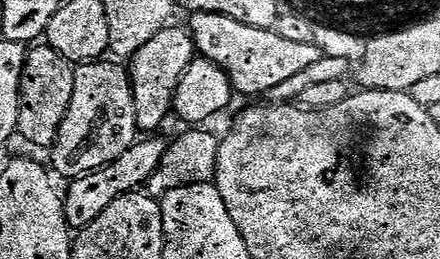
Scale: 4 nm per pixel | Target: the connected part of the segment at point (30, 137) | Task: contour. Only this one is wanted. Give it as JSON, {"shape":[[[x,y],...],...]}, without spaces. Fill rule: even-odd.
{"shape":[[[54,48],[47,50],[32,49],[27,55],[27,65],[23,68],[23,83],[19,93],[19,129],[18,137],[24,138],[31,146],[54,147],[59,136],[59,129],[69,112],[69,106],[73,100],[77,75],[74,74],[72,63],[65,61]]]}

